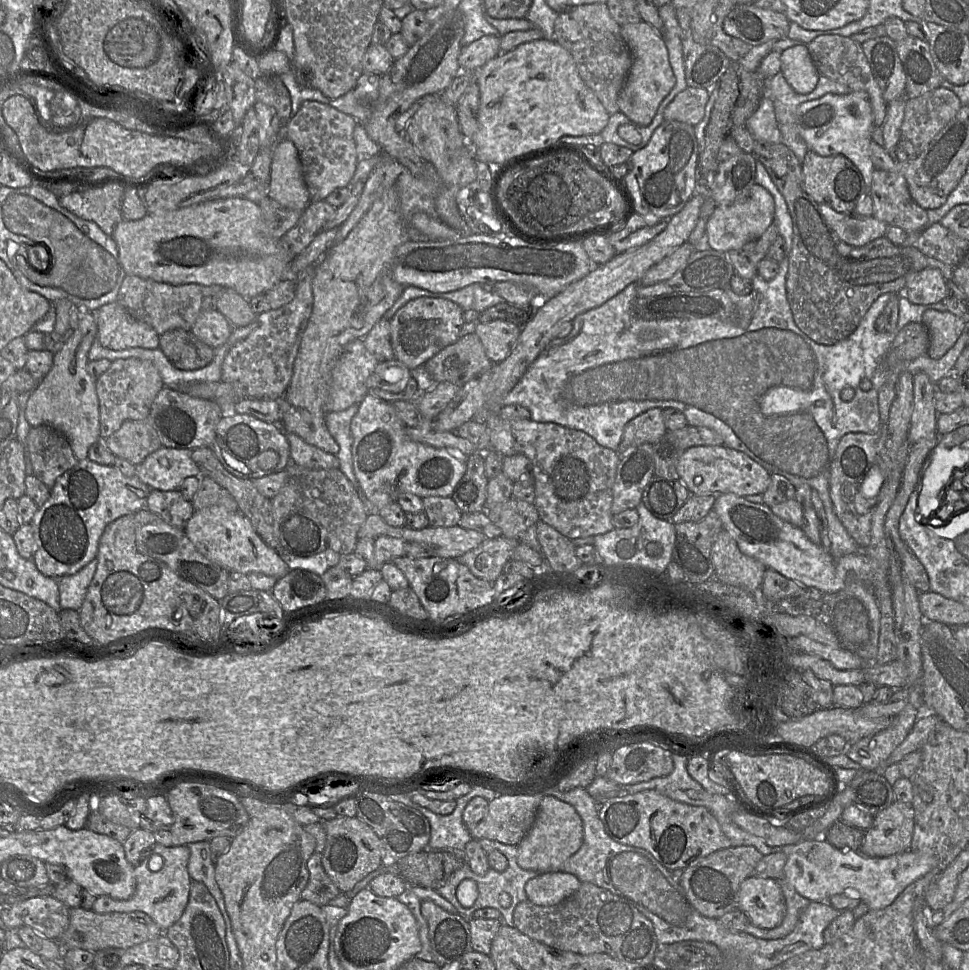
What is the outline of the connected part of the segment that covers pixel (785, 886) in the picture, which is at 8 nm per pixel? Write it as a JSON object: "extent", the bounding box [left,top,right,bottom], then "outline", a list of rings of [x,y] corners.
{"extent":[744,881,810,940],"outline":[[[779,881],[786,901],[786,915],[782,923],[772,929],[764,929],[754,925],[748,925],[744,932],[757,938],[774,940],[790,934],[799,919],[802,911],[810,904],[810,900],[797,893],[792,885],[786,881]]]}

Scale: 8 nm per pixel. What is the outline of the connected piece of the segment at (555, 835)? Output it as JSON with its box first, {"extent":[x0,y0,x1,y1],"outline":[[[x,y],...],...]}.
{"extent":[517,796,583,873],"outline":[[[554,796],[543,797],[528,833],[517,845],[518,865],[537,873],[562,871],[564,862],[575,854],[583,842],[583,822],[575,808]]]}

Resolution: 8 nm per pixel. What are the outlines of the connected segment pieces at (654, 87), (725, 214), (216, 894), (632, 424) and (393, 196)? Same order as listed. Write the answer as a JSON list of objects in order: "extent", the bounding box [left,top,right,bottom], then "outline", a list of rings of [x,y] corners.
[{"extent":[618,20,676,126],"outline":[[[643,20],[621,26],[621,35],[632,52],[633,62],[618,96],[619,110],[637,125],[648,126],[660,103],[676,83],[676,77],[669,61],[668,48],[662,34]]]},{"extent":[706,184,775,252],"outline":[[[754,184],[749,196],[731,205],[717,205],[706,224],[710,248],[727,252],[741,249],[745,244],[759,238],[775,218],[775,203],[771,193],[761,185]]]},{"extent":[187,842,229,916],"outline":[[[194,842],[187,844],[187,846],[190,849],[188,872],[191,879],[205,884],[211,895],[214,897],[222,916],[229,916],[223,894],[216,882],[215,864],[212,859],[210,842]]]},{"extent":[616,408,667,455],"outline":[[[652,408],[629,421],[616,452],[621,455],[627,449],[641,444],[657,443],[667,432],[663,409]]]},{"extent":[281,186,408,455],"outline":[[[394,186],[385,190],[363,215],[347,237],[329,247],[313,266],[313,307],[294,362],[293,375],[281,398],[281,427],[298,435],[306,443],[336,455],[339,445],[325,423],[325,405],[329,395],[333,366],[344,347],[355,339],[363,339],[384,313],[392,307],[404,286],[392,277],[392,265],[397,248],[408,240],[399,210],[399,198]]]}]

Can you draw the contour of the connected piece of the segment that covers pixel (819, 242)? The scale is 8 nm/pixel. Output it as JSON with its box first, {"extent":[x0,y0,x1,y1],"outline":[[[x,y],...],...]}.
{"extent":[732,127,953,345],"outline":[[[747,127],[737,129],[732,139],[764,165],[785,199],[792,220],[787,300],[797,327],[816,343],[833,345],[847,338],[879,296],[903,294],[911,276],[925,268],[937,268],[947,281],[953,281],[953,267],[923,254],[915,245],[895,245],[885,236],[861,247],[846,244],[830,227],[819,204],[805,191],[802,164],[790,148],[782,142],[759,140]]]}

